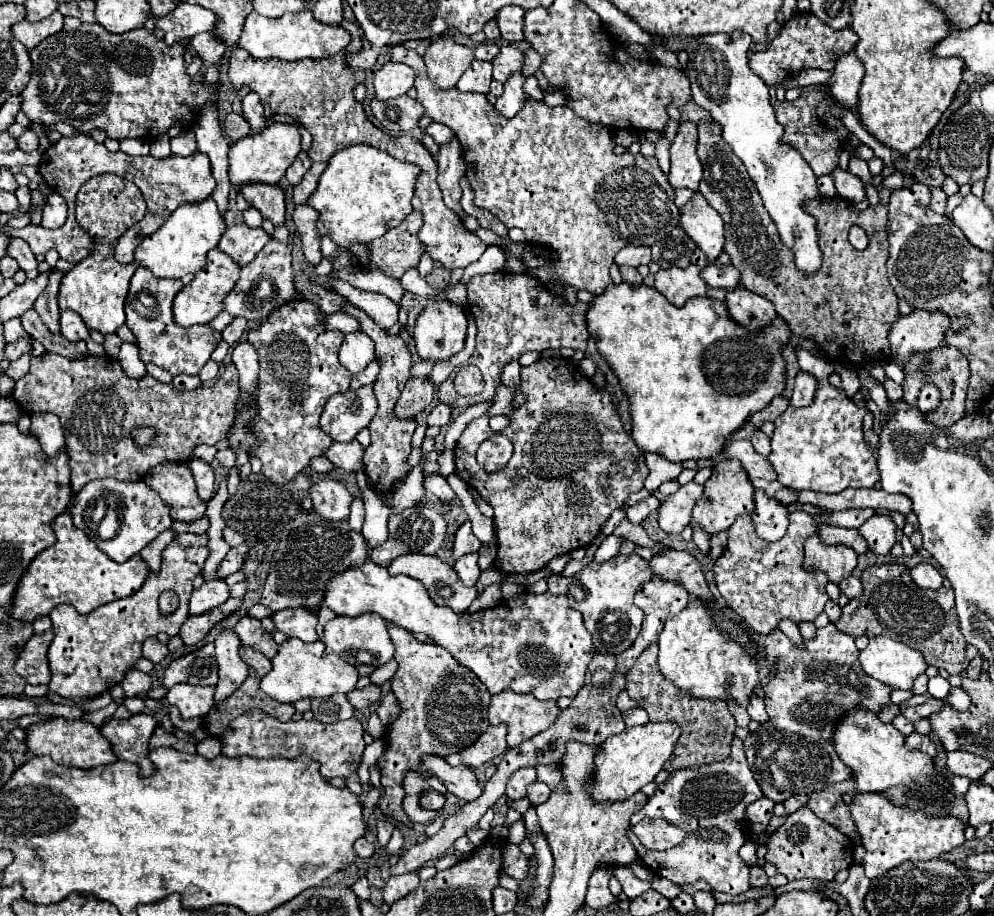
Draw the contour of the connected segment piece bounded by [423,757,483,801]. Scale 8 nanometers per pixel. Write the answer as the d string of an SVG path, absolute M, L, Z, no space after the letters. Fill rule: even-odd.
M425 757L423 763L427 765L427 769L431 773L435 773L435 777L439 777L445 783L447 791L457 795L459 799L475 801L475 797L479 797L479 793L483 791L477 777L475 777L475 773L465 765L451 767L441 757Z

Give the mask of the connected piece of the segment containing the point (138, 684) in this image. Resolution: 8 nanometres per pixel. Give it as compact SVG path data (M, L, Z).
M130 670L121 682L125 697L135 697L139 693L147 693L152 689L149 674L139 670Z

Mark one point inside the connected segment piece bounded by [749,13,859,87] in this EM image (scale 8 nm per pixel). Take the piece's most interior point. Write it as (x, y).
(804, 42)

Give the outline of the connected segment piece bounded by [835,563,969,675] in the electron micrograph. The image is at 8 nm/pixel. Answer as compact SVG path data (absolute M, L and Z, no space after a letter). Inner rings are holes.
M901 563L871 565L861 573L863 597L849 601L841 609L837 627L851 637L877 637L885 635L899 643L905 643L923 653L925 663L933 667L947 669L949 675L961 675L969 659L965 657L965 637L959 629L959 617L955 613L955 597L951 587L941 589L921 589L913 583L909 569Z

